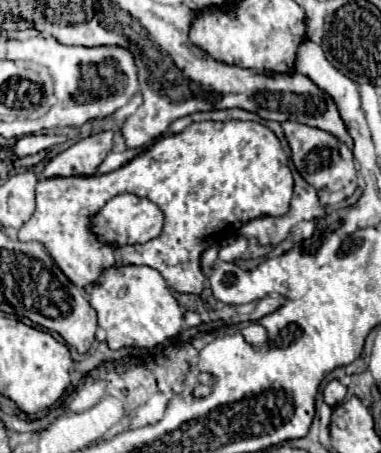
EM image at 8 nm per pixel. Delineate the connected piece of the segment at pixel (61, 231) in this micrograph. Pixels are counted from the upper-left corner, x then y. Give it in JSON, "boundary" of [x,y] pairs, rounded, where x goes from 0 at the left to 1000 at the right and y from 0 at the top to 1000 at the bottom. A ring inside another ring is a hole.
{"boundary":[[[601,265],[601,269],[507,269],[475,296],[417,305],[407,309],[381,336],[360,349],[333,358],[328,366],[265,384],[265,389],[192,389],[192,393],[113,393],[97,402],[97,464],[60,494],[50,508],[50,530],[76,534],[97,530],[118,539],[134,570],[165,596],[165,605],[202,631],[223,636],[244,627],[265,600],[286,587],[323,587],[323,583],[381,583],[428,609],[438,631],[454,631],[470,645],[528,649],[538,609],[522,587],[528,556],[575,534],[601,525],[633,503],[643,490],[675,477],[743,477],[759,464],[759,446],[769,433],[769,389],[759,375],[759,349],[743,336],[727,300],[680,269],[638,269],[638,265]],[[318,424],[349,424],[360,433],[381,433],[407,446],[433,472],[433,508],[423,521],[365,539],[365,543],[255,543],[234,508],[239,481],[286,446],[297,433]]]}

